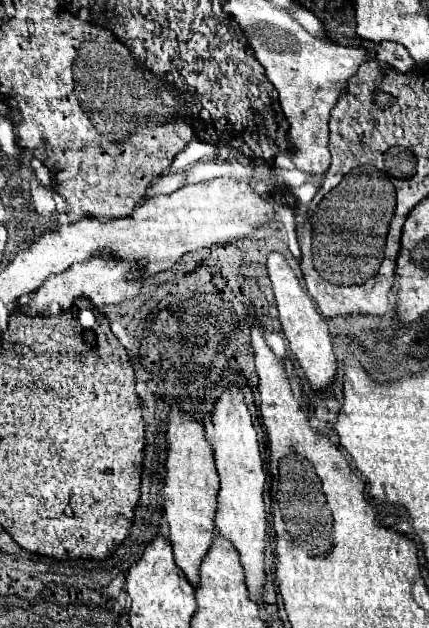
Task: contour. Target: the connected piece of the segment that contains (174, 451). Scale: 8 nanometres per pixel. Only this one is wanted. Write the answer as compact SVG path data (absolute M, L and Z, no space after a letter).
M172 409L166 439L168 439L168 459L166 459L166 483L164 483L164 517L170 525L170 545L174 551L176 565L182 569L190 585L198 587L198 569L214 539L214 515L218 509L216 503L218 473L214 467L214 457L210 451L210 443L206 439L206 431L198 421L192 421L190 415L184 415L180 409Z

